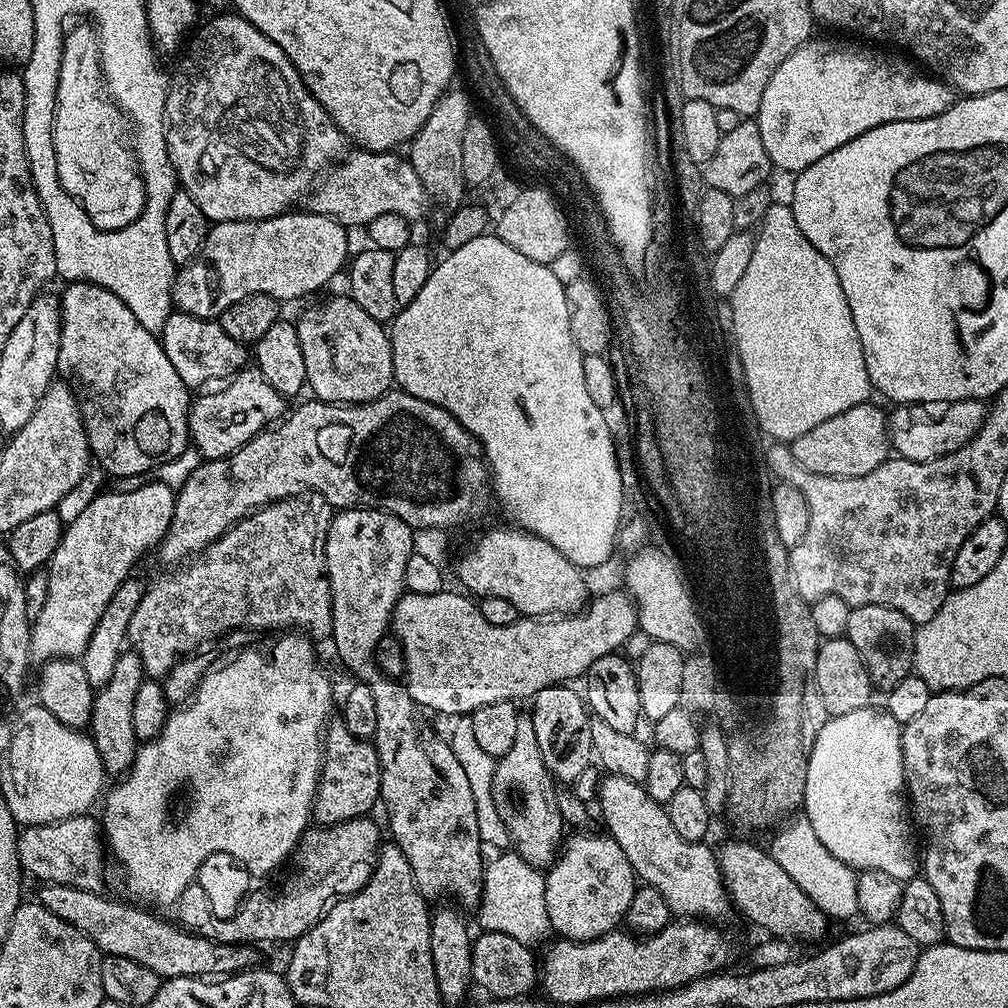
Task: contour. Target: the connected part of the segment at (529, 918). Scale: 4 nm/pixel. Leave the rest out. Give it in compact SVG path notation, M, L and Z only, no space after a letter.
M508 850L502 853L499 853L496 856L498 857L496 857L493 861L491 859L485 865L484 878L483 878L483 890L482 890L482 894L480 895L480 901L476 907L476 914L478 914L478 924L479 924L478 928L481 931L508 934L510 937L516 938L518 942L522 942L523 945L526 945L531 948L537 947L536 944L542 941L543 941L542 943L545 943L551 937L551 934L552 934L552 931L551 931L552 928L549 922L549 915L546 911L545 873L541 869L530 866L530 864L525 862L525 860L522 859L520 855L516 854L515 851Z

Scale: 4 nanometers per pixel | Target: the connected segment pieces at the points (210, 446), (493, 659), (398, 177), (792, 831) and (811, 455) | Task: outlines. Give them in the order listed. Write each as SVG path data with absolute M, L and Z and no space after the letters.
M245 366L231 377L217 392L205 391L191 401L188 410L188 434L191 443L204 460L224 460L243 444L250 442L265 428L277 423L285 415L286 397L278 394L255 366Z
M445 590L438 594L405 592L392 612L390 632L399 640L400 650L404 653L402 680L410 698L414 698L421 709L429 708L432 712L441 712L445 718L451 718L469 715L482 706L490 706L490 702L527 701L544 688L572 682L575 676L583 677L588 667L598 662L598 658L619 653L638 629L636 603L627 591L619 591L593 595L586 607L578 612L556 619L521 618L510 626L490 626L490 622L482 618L479 603L459 591Z
M356 150L353 153L352 157L349 155L343 162L337 163L315 185L314 190L308 193L307 211L317 212L320 216L329 216L345 226L353 226L352 224L367 226L381 214L398 214L410 222L416 222L419 216L427 214L430 194L426 186L422 186L422 178L418 178L411 160L395 151Z
M807 818L799 819L789 819L775 833L777 836L770 845L772 856L778 862L778 866L782 866L782 870L786 870L786 874L790 874L790 878L798 882L801 890L823 910L825 916L833 921L844 920L847 916L855 917L858 913L857 873L848 864L834 858L834 854L826 850L826 846L822 846L818 834L814 834L814 826L810 826Z
M865 402L826 418L826 422L806 430L802 438L791 441L790 447L798 466L814 474L826 474L838 478L854 478L882 466L890 456L888 417L885 409L873 402Z

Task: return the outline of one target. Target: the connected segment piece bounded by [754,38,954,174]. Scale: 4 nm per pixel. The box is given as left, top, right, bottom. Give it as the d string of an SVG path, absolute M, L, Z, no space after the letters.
M809 39L808 43L802 45L798 50L794 50L794 54L790 54L790 58L786 58L786 62L782 62L782 66L778 66L778 70L774 70L774 78L770 78L770 82L766 86L766 94L762 94L762 106L756 111L754 117L757 126L762 130L762 143L766 146L766 154L770 154L773 165L779 171L781 168L784 172L795 174L806 166L818 162L818 158L822 158L822 154L830 154L830 150L838 150L838 146L858 138L858 134L866 134L866 130L874 130L874 126L882 126L886 122L910 122L918 118L934 118L934 114L942 114L954 103L954 89L949 84L945 84L935 75L921 70L911 59L905 58L903 55L900 55L902 57L887 56L884 52L875 52L874 49L863 48L860 44L843 44L840 40L816 39Z

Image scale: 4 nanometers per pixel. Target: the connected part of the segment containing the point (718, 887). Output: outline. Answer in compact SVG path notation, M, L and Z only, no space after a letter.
M605 775L600 782L599 804L604 824L608 827L605 828L607 835L622 846L622 854L626 854L637 877L662 894L672 914L680 918L720 922L716 920L733 911L734 905L728 899L717 853L713 849L711 852L707 843L686 842L686 838L674 830L667 807L654 802L654 798L646 794L643 783Z

